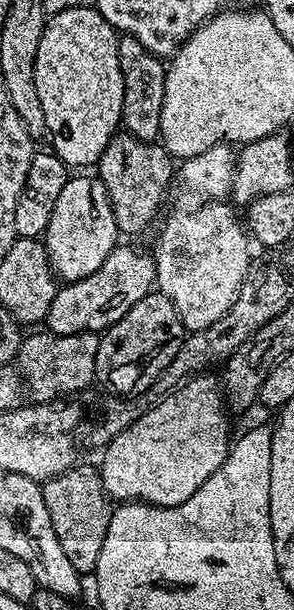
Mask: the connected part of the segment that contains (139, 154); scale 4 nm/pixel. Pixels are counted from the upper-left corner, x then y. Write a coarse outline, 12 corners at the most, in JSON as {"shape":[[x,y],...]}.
{"shape":[[115,134],[96,165],[119,233],[153,222],[176,168],[161,143]]}

